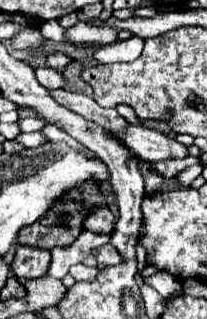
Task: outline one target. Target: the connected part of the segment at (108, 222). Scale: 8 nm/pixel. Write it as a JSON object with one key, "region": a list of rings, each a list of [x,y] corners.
{"region":[[[108,206],[92,210],[84,218],[84,228],[90,230],[90,232],[96,232],[96,234],[112,234],[112,230],[114,230],[114,216],[108,210]]]}

